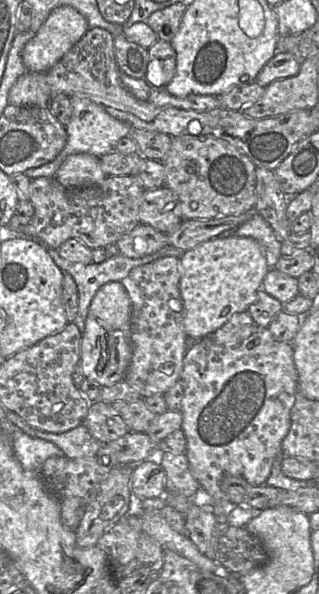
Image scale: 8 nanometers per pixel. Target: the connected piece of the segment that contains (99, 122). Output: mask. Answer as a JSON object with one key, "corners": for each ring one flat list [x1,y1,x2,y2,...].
{"corners":[[73,95,70,97,72,104,72,116,69,125,66,127,67,142,59,155,51,162,36,168,28,169,24,173,31,180,39,177,54,177,63,161,69,156,78,153,87,153,98,158,116,152,117,143,124,137,131,134,131,127,112,117,103,108,90,99]]}

